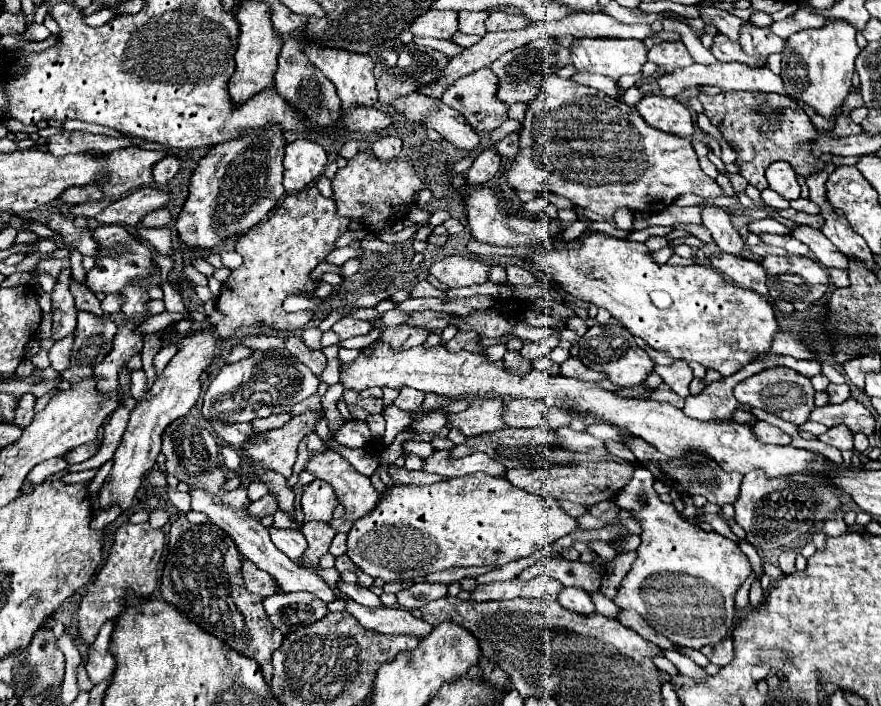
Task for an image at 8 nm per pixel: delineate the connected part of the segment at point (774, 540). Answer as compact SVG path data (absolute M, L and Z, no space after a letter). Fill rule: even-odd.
M755 471L745 475L733 507L735 521L745 529L747 541L757 551L771 551L817 531L841 507L841 501L839 491L835 495L835 487L829 481L821 481L811 473L767 479L763 471Z

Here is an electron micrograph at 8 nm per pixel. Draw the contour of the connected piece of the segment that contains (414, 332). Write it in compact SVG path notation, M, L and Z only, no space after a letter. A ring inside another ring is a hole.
M403 323L403 325L387 327L383 331L381 341L387 341L393 349L409 349L409 347L423 345L429 333L431 333L431 329L423 329L423 327Z

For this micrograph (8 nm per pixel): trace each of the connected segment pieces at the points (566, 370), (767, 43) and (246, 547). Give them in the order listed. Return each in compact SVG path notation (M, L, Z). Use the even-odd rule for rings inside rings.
M569 357L563 365L561 365L561 375L565 377L573 377L573 379L587 379L587 381L603 381L603 373L595 373L593 369L585 369L585 365L575 359L575 357Z
M751 21L743 23L739 43L751 57L767 57L771 53L783 51L783 39L773 35L769 27L757 27Z
M183 415L175 419L165 431L163 431L163 441L161 441L161 453L167 457L165 467L167 473L177 477L179 481L189 485L189 495L191 495L191 509L201 511L207 515L207 519L215 525L219 525L239 547L239 551L253 561L261 571L267 571L271 577L275 577L277 585L283 591L309 591L323 599L325 603L335 601L335 593L331 593L331 587L323 583L317 573L307 571L299 565L295 565L289 557L283 557L279 549L275 549L267 527L261 525L259 519L249 515L249 495L247 495L247 485L239 485L233 489L233 493L225 493L225 471L221 467L219 459L219 445L213 435L211 425L205 419L197 419L193 415Z

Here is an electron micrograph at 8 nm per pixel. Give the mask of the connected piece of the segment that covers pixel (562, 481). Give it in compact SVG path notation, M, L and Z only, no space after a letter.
M581 463L581 465L567 465L567 467L547 467L547 469L513 469L507 473L507 479L527 491L541 497L555 497L555 499L569 499L579 505L593 505L605 499L613 499L619 489L631 479L633 467L619 465L619 463Z

